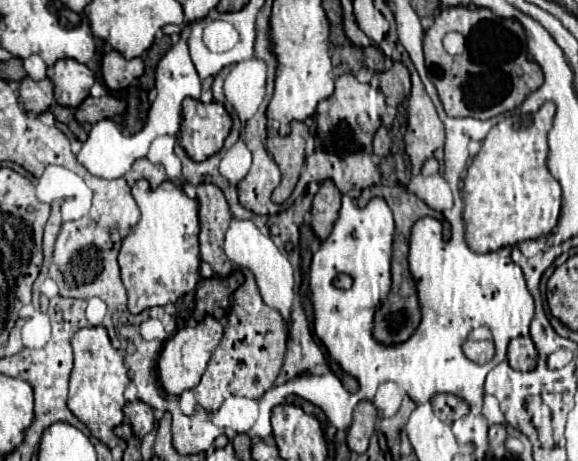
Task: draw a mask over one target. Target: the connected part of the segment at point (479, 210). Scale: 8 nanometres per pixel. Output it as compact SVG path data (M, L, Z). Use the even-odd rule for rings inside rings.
M543 103L539 111L531 115L509 115L499 121L489 135L481 143L481 151L473 157L471 165L467 167L467 175L463 179L463 223L465 223L465 239L469 237L469 247L477 253L497 251L501 247L517 245L527 239L539 239L549 235L559 219L561 207L561 185L553 179L547 169L547 133L551 129L555 115L553 103Z

